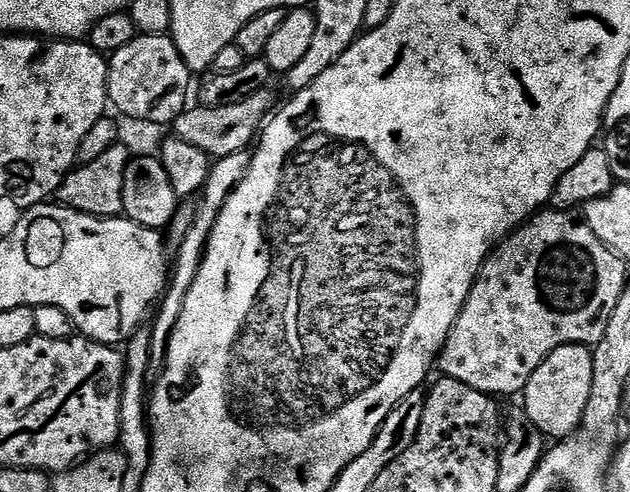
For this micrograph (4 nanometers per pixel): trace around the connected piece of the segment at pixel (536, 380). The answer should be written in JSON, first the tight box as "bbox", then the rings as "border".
{"bbox":[524,344,593,438],"border":[[[585,344],[560,346],[552,350],[552,354],[544,358],[544,362],[540,362],[540,366],[526,383],[524,416],[541,430],[543,437],[565,438],[580,426],[588,398],[592,394],[593,357],[593,351]]]}

